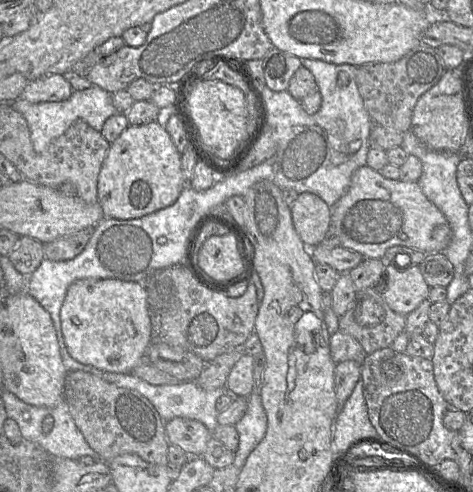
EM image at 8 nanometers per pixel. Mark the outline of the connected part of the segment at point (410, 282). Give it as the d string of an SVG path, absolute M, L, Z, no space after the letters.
M386 265L381 282L374 288L381 291L390 309L404 316L428 299L430 292L419 266L398 270Z

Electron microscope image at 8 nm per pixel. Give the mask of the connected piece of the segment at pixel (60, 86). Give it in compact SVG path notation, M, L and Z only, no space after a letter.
M51 74L27 84L18 99L31 103L61 102L67 100L72 92L68 76Z

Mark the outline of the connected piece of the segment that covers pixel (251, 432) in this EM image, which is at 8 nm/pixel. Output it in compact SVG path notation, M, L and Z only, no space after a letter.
M254 391L247 397L247 410L243 418L235 424L239 435L239 445L233 465L242 469L250 453L264 438L267 431L267 415L261 397Z

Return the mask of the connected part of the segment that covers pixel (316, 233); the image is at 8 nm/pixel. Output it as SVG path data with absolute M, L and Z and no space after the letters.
M304 192L291 206L294 228L308 248L324 239L331 224L331 208L318 195Z

